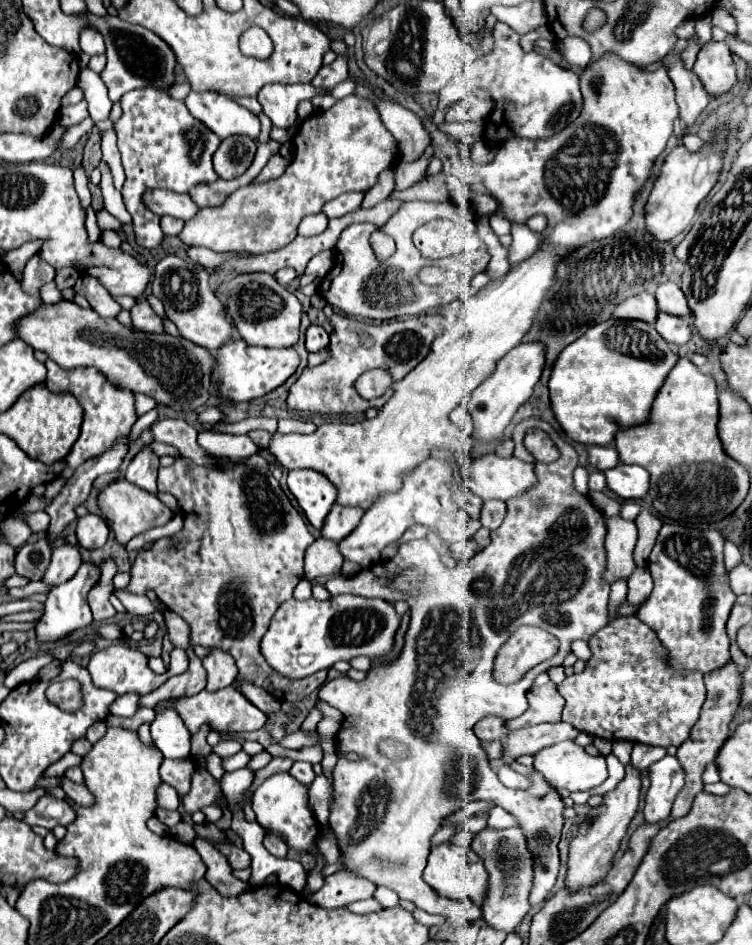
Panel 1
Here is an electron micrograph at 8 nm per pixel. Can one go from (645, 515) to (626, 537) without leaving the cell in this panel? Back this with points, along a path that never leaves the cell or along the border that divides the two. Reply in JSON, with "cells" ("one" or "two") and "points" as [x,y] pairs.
{"cells":"two","points":[[634,521],[637,527],[637,543],[634,547],[633,558],[634,563],[637,566]]}

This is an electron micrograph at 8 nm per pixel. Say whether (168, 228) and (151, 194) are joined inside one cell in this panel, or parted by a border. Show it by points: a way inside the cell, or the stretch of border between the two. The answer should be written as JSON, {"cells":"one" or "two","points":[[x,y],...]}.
{"cells":"two","points":[[160,219],[163,216],[171,215],[172,217],[183,219],[185,222]]}

